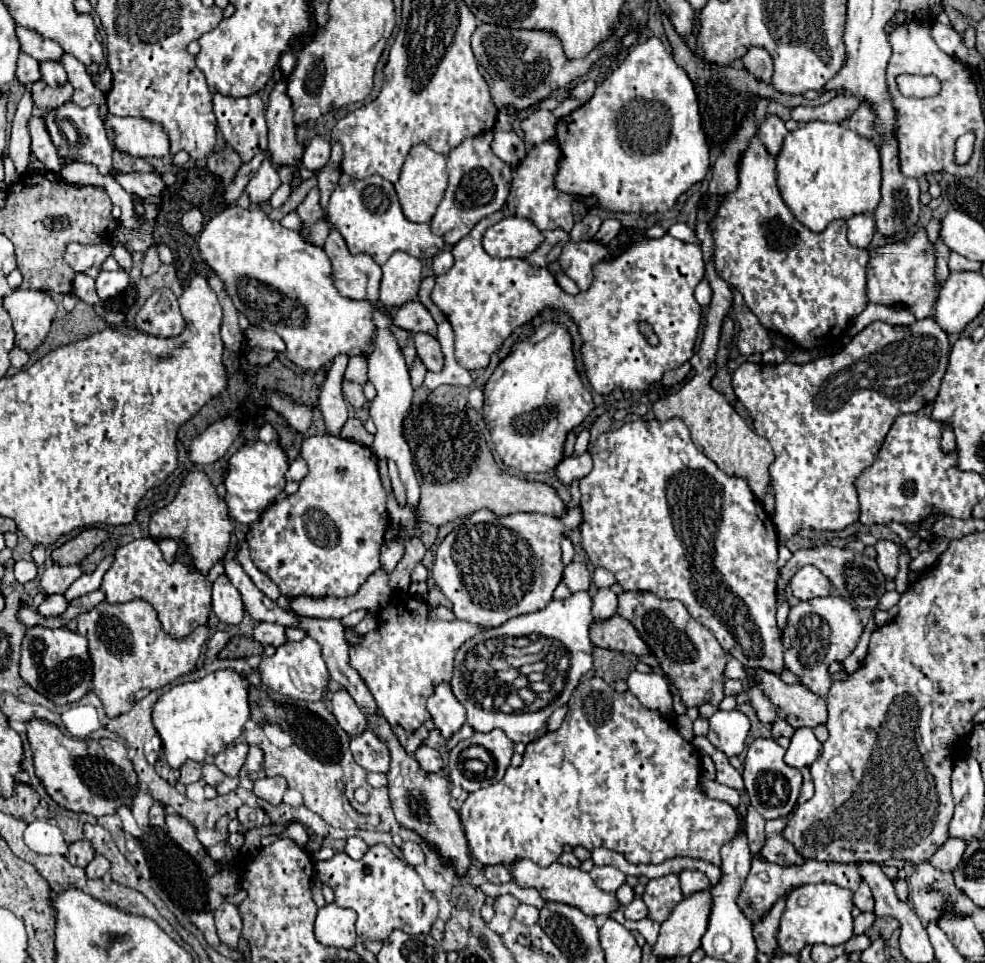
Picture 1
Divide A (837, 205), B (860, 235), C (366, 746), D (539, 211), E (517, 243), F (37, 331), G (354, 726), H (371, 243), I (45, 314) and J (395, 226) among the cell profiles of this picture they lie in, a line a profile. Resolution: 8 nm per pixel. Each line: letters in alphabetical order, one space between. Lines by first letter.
A
B
C
D
E
F I
G
H J

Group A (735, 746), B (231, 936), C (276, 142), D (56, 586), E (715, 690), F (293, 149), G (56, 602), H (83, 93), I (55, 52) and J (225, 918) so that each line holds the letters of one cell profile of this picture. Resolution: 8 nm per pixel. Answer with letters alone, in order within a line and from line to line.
A
B J
C F
D
E
G
H
I

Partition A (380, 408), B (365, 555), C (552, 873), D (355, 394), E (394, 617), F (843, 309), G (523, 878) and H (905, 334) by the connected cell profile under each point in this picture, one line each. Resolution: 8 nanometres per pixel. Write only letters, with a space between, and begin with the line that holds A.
A
B
C G
D
E
F
H

